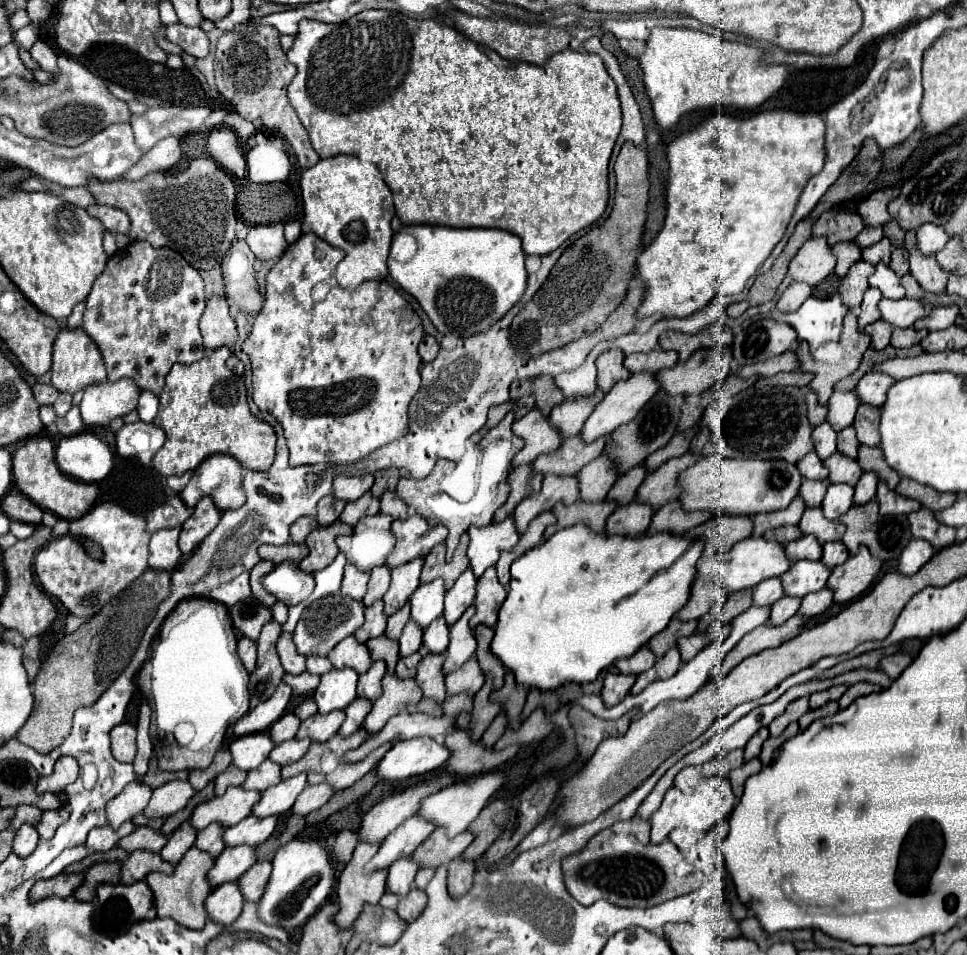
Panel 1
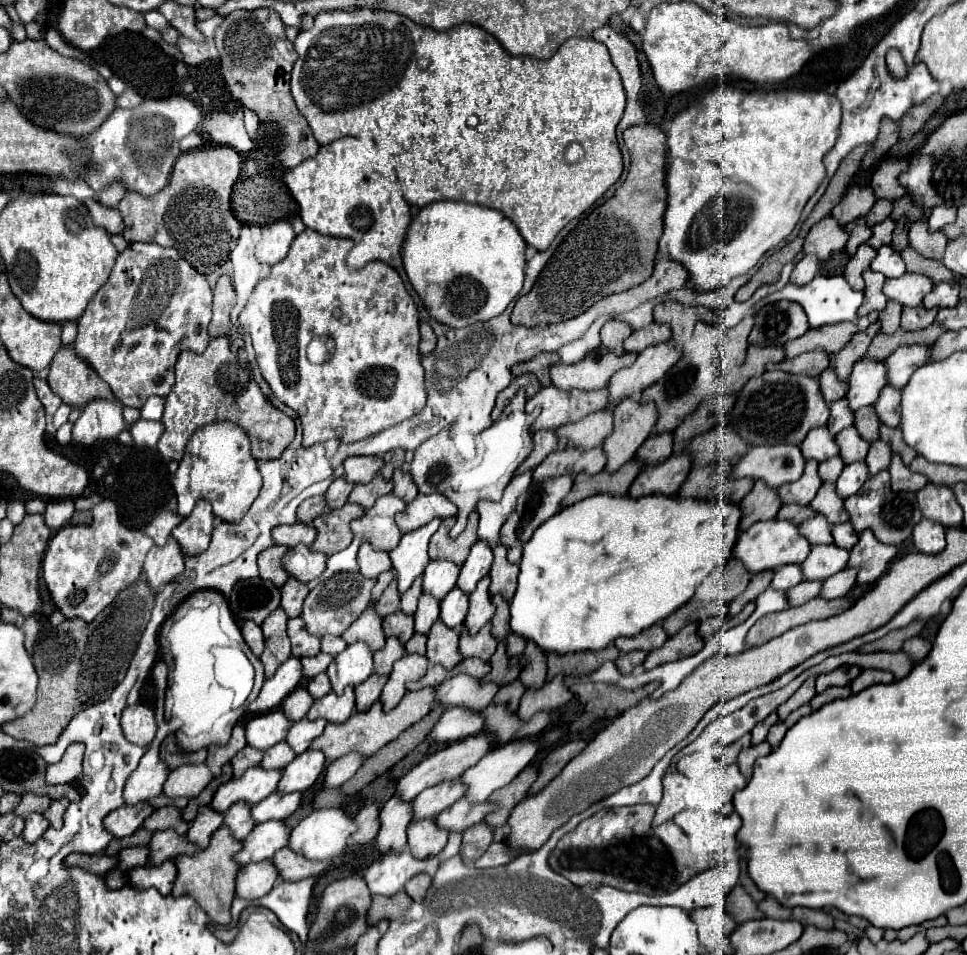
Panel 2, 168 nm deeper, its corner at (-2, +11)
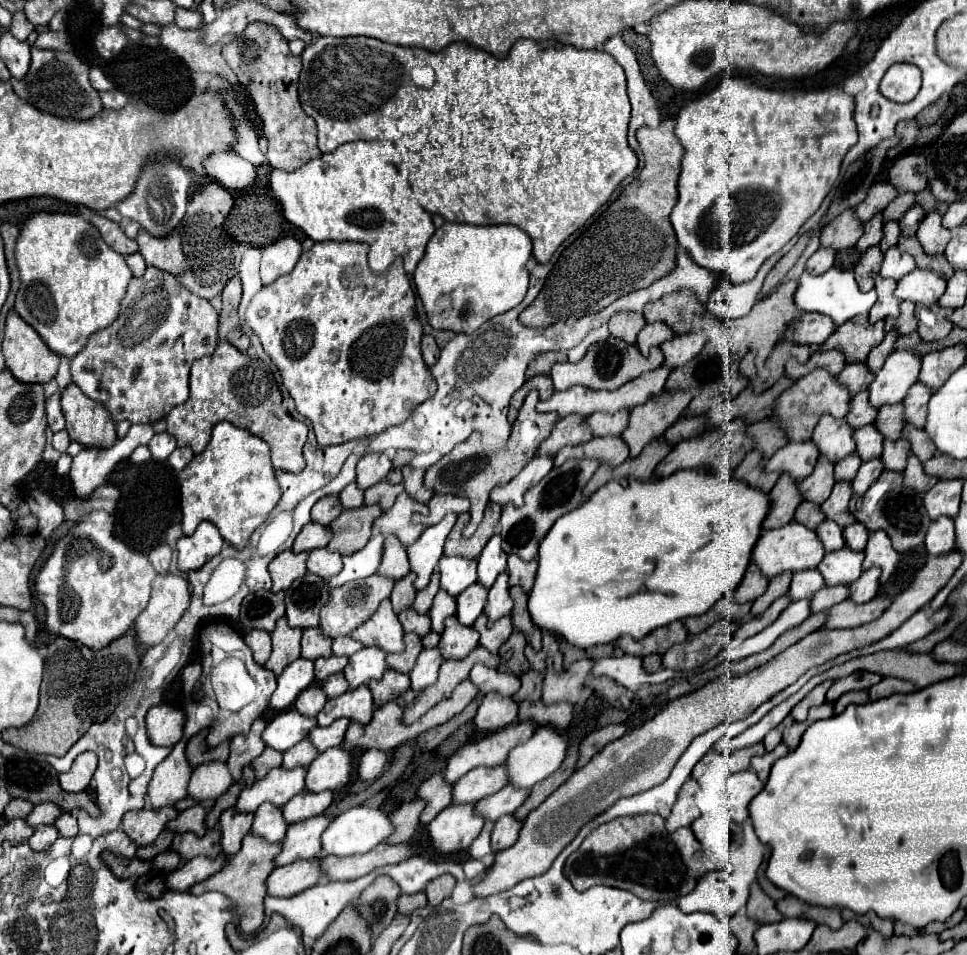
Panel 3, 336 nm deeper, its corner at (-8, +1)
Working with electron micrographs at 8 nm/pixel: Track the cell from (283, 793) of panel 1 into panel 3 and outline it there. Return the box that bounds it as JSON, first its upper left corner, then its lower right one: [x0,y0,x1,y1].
[305,747,351,793]

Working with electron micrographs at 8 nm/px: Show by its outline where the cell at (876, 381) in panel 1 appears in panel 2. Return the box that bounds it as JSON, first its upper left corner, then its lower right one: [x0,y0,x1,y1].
[885,345,931,387]

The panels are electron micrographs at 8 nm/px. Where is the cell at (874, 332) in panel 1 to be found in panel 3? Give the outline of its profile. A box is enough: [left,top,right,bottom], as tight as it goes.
[895,301,917,335]

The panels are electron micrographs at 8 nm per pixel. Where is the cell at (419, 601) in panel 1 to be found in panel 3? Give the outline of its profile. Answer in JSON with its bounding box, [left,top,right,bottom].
[439,557,477,597]

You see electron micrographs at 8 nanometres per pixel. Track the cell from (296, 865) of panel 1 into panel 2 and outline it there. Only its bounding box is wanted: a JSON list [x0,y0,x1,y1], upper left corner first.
[289,807,355,861]

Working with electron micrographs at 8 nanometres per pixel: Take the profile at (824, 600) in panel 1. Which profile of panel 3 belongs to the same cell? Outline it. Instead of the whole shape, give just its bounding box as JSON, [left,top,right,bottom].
[851,567,881,603]

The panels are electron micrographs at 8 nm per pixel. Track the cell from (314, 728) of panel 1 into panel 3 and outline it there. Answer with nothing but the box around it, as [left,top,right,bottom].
[317,685,375,727]

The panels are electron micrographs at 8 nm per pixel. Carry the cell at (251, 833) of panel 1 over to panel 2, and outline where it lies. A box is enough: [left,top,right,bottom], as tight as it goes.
[253,793,303,823]

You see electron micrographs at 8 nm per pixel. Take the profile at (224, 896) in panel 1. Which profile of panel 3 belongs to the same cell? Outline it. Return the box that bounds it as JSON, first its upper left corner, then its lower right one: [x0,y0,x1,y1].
[267,861,323,897]

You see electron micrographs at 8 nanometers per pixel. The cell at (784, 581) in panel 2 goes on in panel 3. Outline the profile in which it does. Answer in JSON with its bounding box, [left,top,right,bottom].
[789,569,825,601]

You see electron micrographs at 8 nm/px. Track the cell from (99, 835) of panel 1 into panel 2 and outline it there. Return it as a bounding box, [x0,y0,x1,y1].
[105,803,155,837]

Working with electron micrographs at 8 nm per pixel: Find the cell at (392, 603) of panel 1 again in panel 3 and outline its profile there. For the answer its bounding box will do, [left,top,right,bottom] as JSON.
[407,515,457,591]

